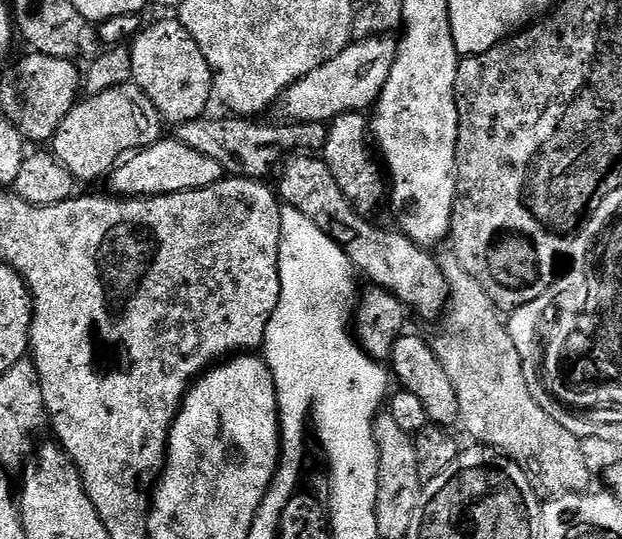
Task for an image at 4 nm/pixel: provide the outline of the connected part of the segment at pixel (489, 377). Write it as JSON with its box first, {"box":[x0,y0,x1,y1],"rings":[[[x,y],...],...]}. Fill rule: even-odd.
{"box":[430,253,592,497],"rings":[[[451,253],[439,256],[440,268],[448,282],[448,306],[435,324],[436,336],[431,336],[430,346],[437,361],[446,369],[446,377],[450,377],[450,385],[454,385],[454,393],[458,397],[460,423],[473,435],[477,444],[490,447],[512,460],[522,469],[528,478],[528,484],[540,497],[559,497],[569,493],[584,493],[589,490],[588,482],[592,479],[592,471],[584,460],[582,440],[574,433],[562,429],[558,425],[556,415],[548,412],[538,400],[532,396],[528,388],[528,379],[524,376],[526,366],[518,355],[514,341],[508,332],[501,312],[496,310],[478,281],[462,269],[458,257]]]}

